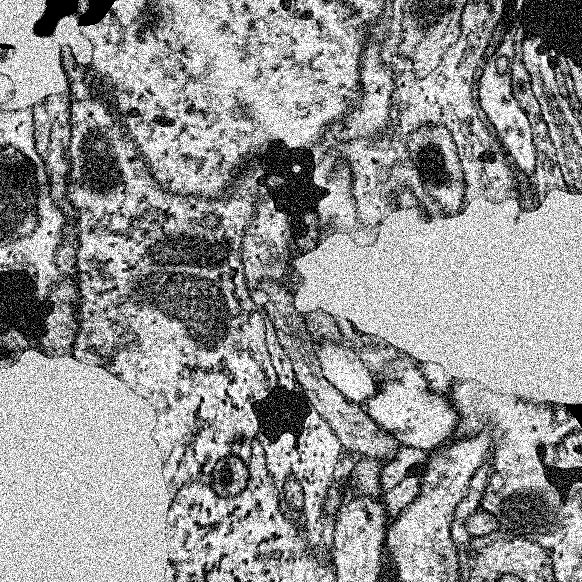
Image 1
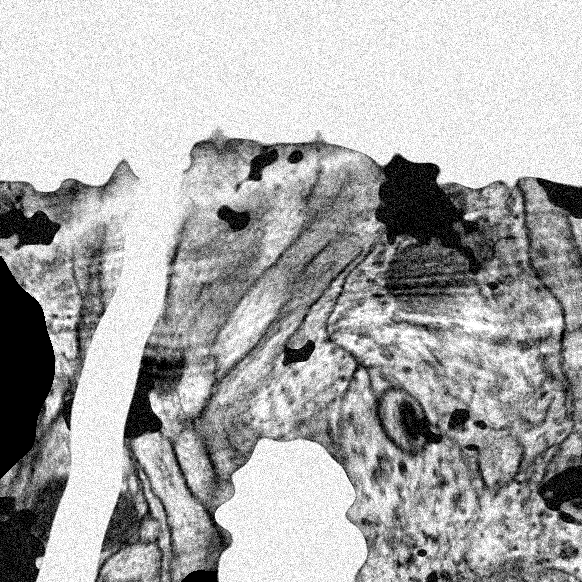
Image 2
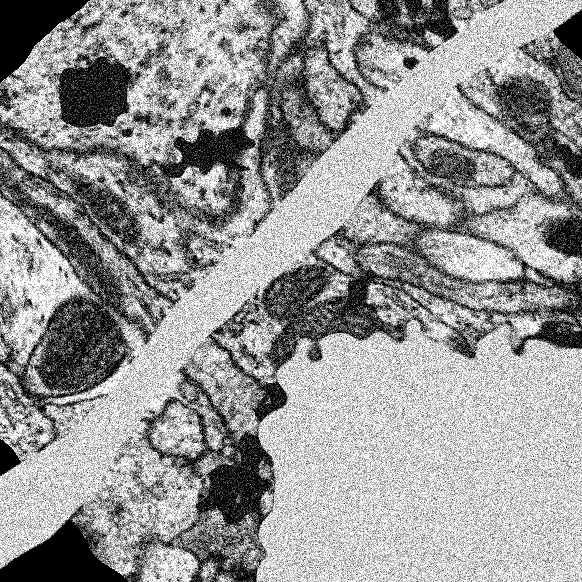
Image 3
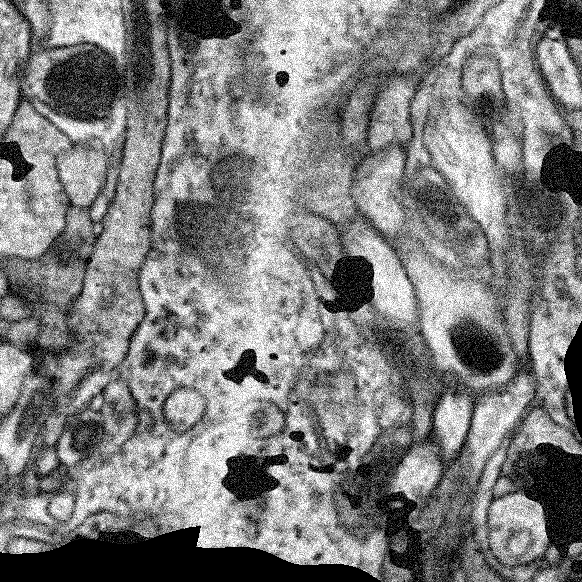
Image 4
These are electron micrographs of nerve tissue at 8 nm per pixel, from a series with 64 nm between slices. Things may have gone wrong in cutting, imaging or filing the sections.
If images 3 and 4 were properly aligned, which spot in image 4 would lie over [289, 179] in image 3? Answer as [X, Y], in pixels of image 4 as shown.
[309, 160]

